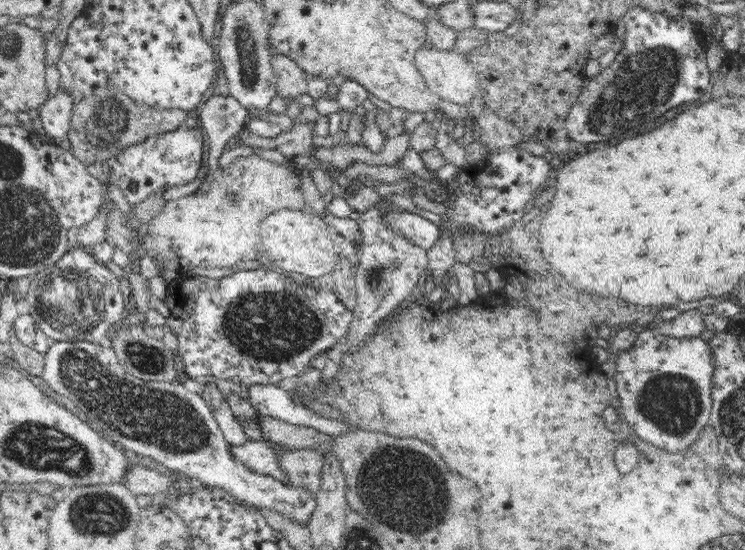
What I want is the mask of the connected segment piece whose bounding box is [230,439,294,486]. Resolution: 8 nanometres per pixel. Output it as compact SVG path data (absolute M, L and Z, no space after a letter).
M252 439L244 446L231 446L236 459L246 464L252 471L271 476L286 486L294 485L286 471L280 467L280 452L284 452L288 446L284 443L273 443L266 439Z

